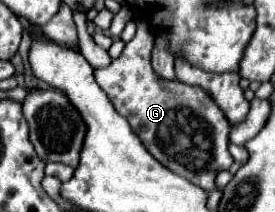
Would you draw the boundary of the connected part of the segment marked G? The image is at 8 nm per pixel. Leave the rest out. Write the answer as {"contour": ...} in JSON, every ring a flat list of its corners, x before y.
{"contour":[[138,20,136,36,124,46,120,58,112,60,110,66,94,70,98,86,106,92,112,106,124,116,134,134,142,140,146,150,168,170,188,178,192,184,206,192,216,190,216,174,232,166,228,152,228,120,218,110,212,98,196,86,182,82,166,82,158,78,150,66,150,50,154,48,152,28]]}

